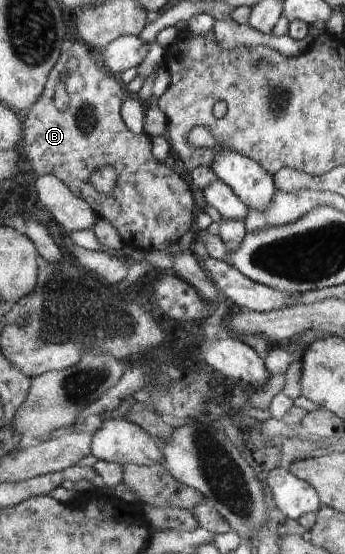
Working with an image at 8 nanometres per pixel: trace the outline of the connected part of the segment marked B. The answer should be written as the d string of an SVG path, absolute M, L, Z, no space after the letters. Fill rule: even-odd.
M74 42L68 43L62 49L58 62L54 65L54 68L49 72L48 79L44 85L44 90L42 94L38 97L38 100L25 111L21 112L21 126L22 126L22 142L20 144L21 151L27 156L27 159L32 165L32 170L35 170L36 176L44 175L54 175L59 178L69 189L74 196L81 198L84 202L88 203L88 206L97 214L98 218L102 217L106 219L116 230L118 234L122 237L122 240L126 244L126 248L139 254L150 252L152 250L167 250L167 247L174 245L180 239L188 239L192 232L195 230L192 222L194 222L194 198L192 197L192 192L190 191L190 186L186 185L186 182L178 173L172 170L172 168L167 167L164 163L159 163L154 156L152 156L152 138L146 133L133 133L129 131L124 120L122 120L122 115L120 112L122 103L124 99L132 96L133 93L128 91L128 88L121 82L118 77L112 75L100 62L97 62L92 54L92 49L87 46L84 42ZM62 82L66 94L70 97L70 104L66 110L58 110L54 105L54 92L56 92L56 86ZM104 167L112 167L116 171L116 186L112 190L111 195L103 195L98 192L90 184L90 177L94 171L100 170Z

